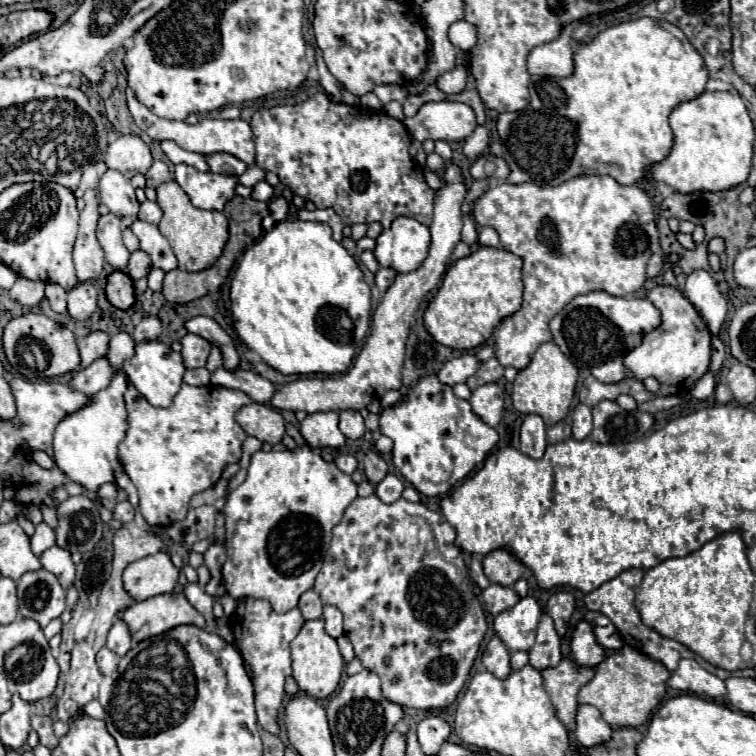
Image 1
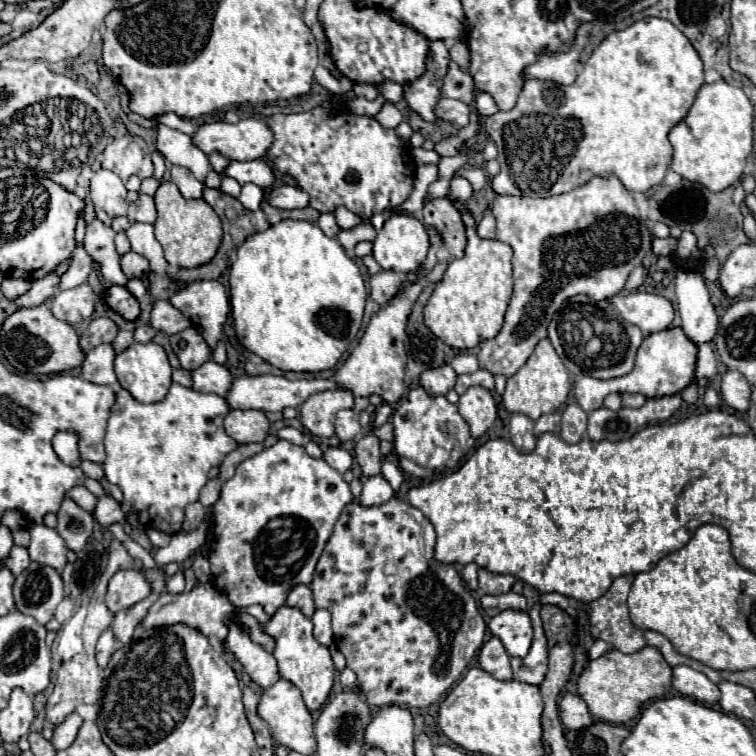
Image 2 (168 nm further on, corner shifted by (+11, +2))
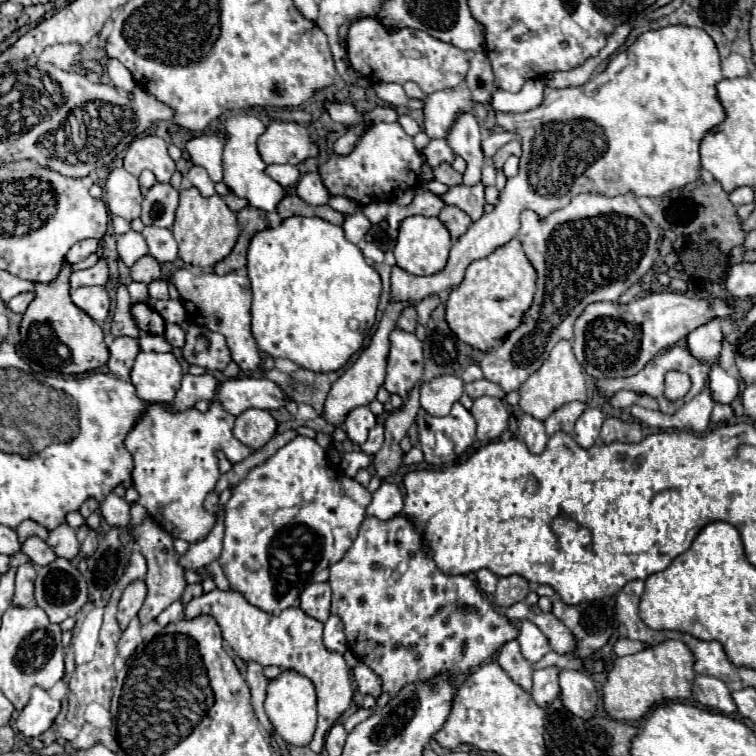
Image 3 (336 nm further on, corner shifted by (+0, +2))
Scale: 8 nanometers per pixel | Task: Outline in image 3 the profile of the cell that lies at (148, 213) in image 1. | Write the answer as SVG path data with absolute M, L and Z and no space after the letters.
M154 184L144 202L142 202L142 216L144 224L170 228L174 222L174 210L178 206L178 190L170 184Z

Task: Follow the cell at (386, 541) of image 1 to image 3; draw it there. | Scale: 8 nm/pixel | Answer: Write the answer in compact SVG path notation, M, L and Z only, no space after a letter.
M406 514L390 520L366 516L352 548L330 568L328 584L332 588L330 612L342 618L352 654L380 678L382 692L390 694L390 698L412 682L428 682L444 672L452 676L466 674L500 650L504 642L516 638L514 622L498 614L468 576L438 570L428 540Z

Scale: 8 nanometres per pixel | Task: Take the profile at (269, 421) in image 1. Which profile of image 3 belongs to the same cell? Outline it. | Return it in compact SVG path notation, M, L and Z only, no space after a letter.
M250 408L236 416L234 436L252 450L260 450L274 434L276 434L276 420L270 416L268 410Z

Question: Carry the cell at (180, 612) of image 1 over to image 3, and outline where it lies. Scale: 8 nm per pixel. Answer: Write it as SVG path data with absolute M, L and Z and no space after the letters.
M212 590L198 598L192 598L184 606L184 618L192 620L200 614L210 614L224 632L224 640L228 646L242 658L258 662L260 666L274 664L282 670L292 670L312 680L318 694L318 728L310 742L310 750L320 754L324 748L324 734L330 726L344 714L352 700L352 686L348 676L348 664L342 654L332 652L322 642L322 622L310 618L300 608L288 608L282 614L268 614L252 604L236 590Z

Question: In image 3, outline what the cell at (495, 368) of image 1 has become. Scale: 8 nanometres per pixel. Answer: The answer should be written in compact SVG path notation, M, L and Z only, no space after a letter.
M486 378L466 384L466 392L468 392L468 396L470 396L472 400L474 400L474 398L480 398L480 396L504 398L504 390L500 390L500 386L496 386L496 382L488 382Z

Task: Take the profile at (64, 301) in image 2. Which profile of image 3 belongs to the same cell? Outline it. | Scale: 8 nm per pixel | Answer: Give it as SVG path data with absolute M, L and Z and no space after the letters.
M84 286L84 288L72 290L70 298L94 322L102 324L106 320L108 308L110 308L110 298L108 298L104 286Z

